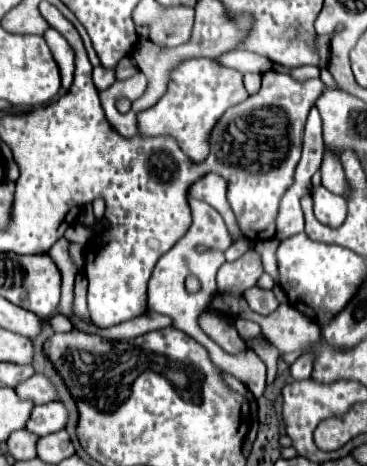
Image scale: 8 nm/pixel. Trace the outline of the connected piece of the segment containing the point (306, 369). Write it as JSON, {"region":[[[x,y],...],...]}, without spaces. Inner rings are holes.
{"region":[[[306,351],[302,353],[290,367],[290,373],[294,379],[310,379],[312,373],[312,361],[314,361],[314,353]]]}

